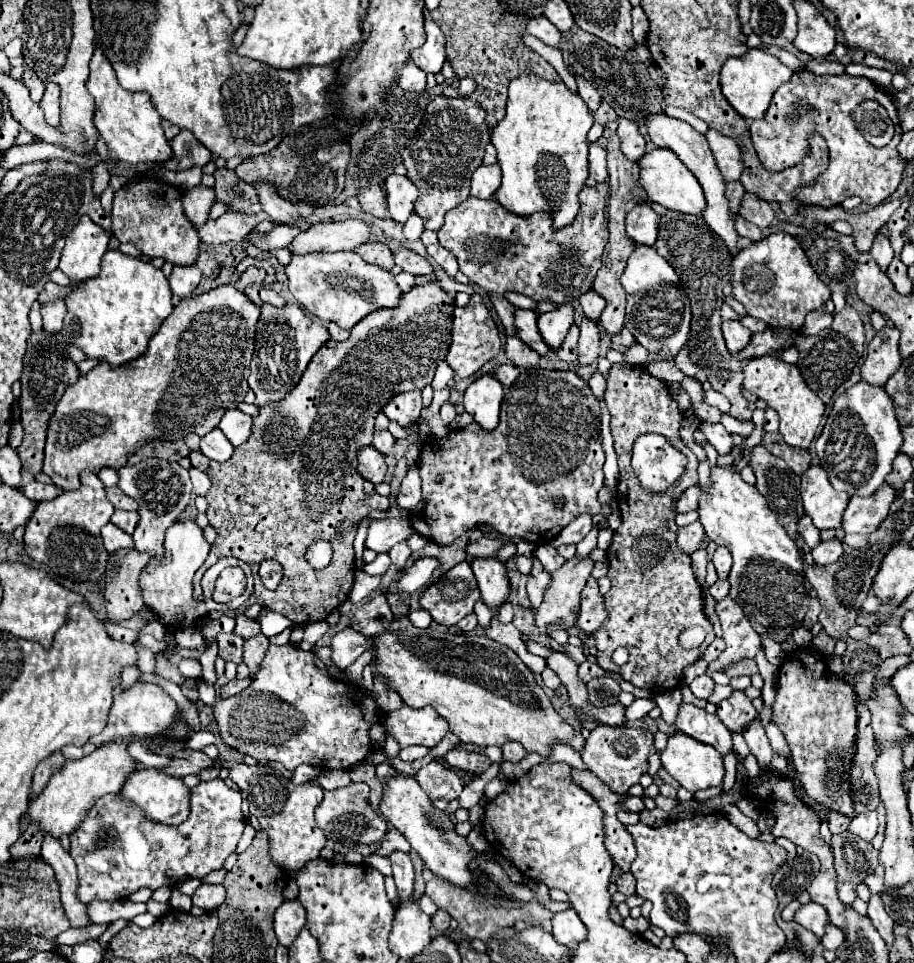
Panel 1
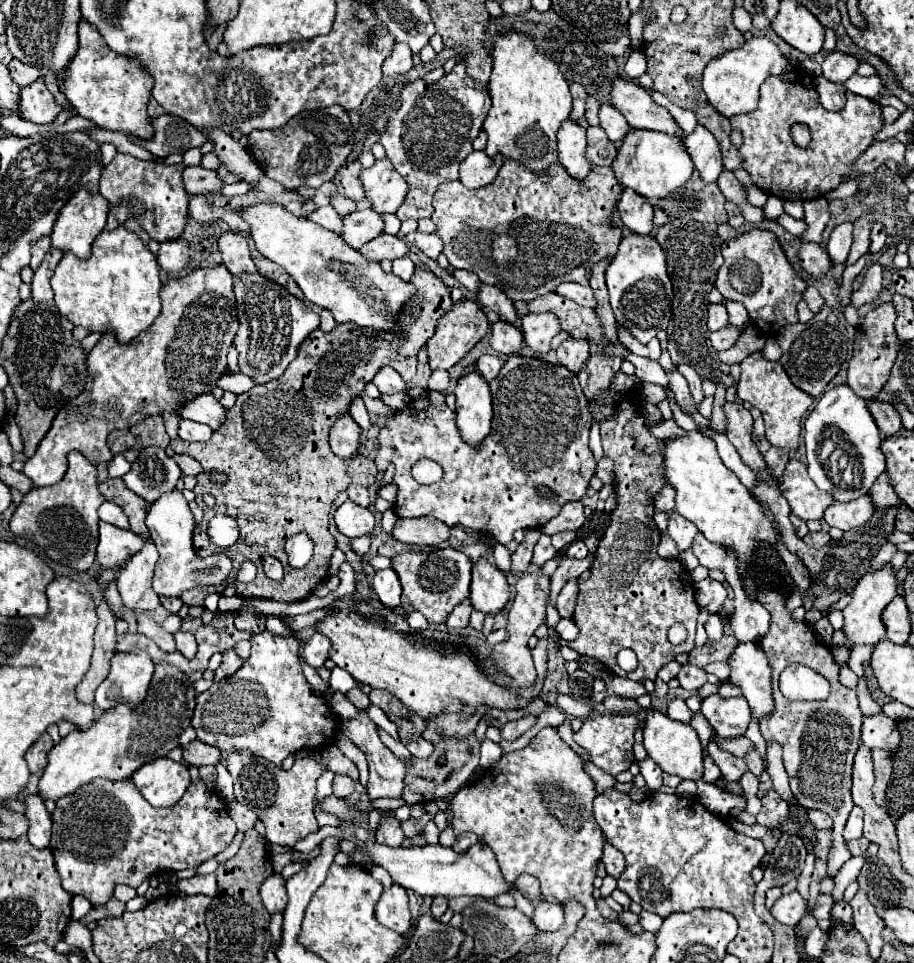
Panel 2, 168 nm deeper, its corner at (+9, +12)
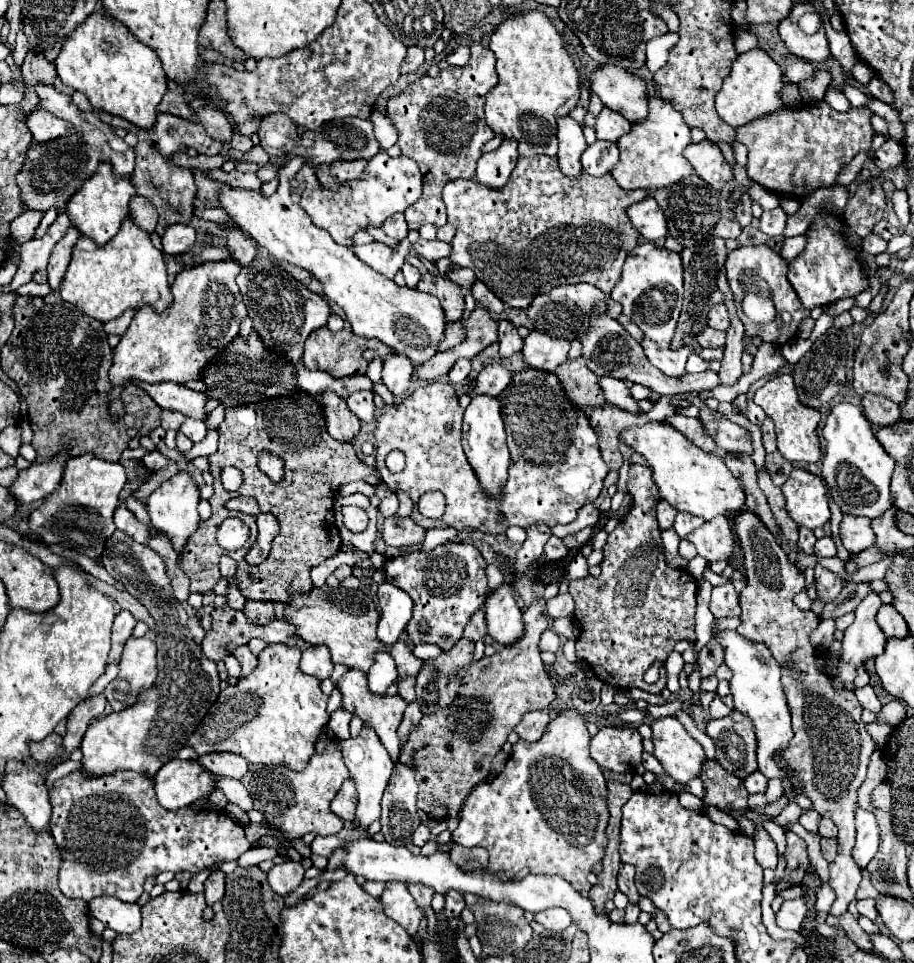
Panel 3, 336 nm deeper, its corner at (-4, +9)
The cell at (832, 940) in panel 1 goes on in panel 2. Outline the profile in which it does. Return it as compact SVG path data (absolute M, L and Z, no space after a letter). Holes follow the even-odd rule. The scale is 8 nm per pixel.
M819 895L817 899L817 905L815 905L815 917L817 919L831 919L831 907L835 905L833 897L831 895Z

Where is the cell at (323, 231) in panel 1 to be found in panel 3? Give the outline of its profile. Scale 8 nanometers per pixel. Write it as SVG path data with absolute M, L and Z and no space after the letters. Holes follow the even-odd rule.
M394 214L392 218L388 218L388 220L382 224L382 230L384 230L388 236L396 238L396 240L406 238L408 226L406 226L406 220L404 220L404 214Z

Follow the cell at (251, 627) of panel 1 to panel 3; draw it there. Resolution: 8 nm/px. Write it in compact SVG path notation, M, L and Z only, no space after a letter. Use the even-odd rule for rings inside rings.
M232 578L230 582L228 582L228 588L226 588L226 602L228 602L228 606L230 608L236 608L236 610L242 610L242 606L244 606L244 596L240 594L240 590L238 590L238 580L236 578Z

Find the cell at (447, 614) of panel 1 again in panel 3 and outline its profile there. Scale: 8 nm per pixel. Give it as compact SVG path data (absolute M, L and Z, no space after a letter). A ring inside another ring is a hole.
M448 542L436 546L432 550L414 550L410 554L400 554L396 558L388 558L384 564L386 582L404 590L412 602L412 620L406 624L408 638L418 644L436 644L442 650L450 650L454 646L472 614L484 604L488 584L486 584L486 560L472 544L456 544ZM426 622L432 632L420 634L418 624Z

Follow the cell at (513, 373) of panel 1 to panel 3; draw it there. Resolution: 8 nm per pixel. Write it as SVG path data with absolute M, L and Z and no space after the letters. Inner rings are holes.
M498 362L488 364L476 378L476 386L470 392L470 398L478 394L488 394L488 396L498 396L512 380L512 374Z

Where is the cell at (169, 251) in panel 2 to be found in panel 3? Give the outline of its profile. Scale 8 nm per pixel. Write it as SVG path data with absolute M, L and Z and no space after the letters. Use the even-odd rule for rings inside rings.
M172 224L162 234L164 254L176 256L176 254L188 252L188 250L192 250L194 240L196 240L196 232L190 224Z

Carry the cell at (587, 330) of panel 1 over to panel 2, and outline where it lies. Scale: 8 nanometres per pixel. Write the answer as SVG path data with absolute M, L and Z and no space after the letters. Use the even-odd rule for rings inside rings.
M569 337L567 341L563 341L557 349L557 357L561 361L561 365L565 365L571 371L579 371L581 365L587 361L589 357L589 343L585 339L573 339Z

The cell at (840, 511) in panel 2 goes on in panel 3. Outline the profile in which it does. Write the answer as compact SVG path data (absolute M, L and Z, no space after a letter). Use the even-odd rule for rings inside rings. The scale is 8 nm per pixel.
M844 516L840 522L840 540L850 554L858 554L874 544L874 532L870 528L870 518Z

